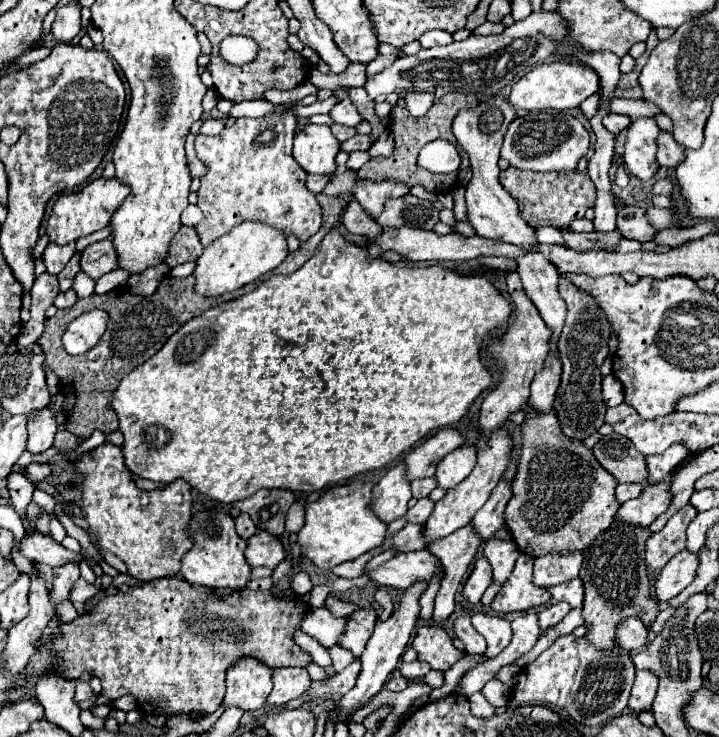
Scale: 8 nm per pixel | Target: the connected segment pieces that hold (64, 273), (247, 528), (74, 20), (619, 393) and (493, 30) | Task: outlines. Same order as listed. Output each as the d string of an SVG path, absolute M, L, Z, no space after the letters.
M77 250L77 252L73 254L73 258L69 260L69 264L59 272L57 278L59 278L59 286L61 286L61 290L69 290L69 288L71 288L75 274L81 270L79 260L81 260L81 250Z
M239 514L239 516L235 518L235 530L237 530L237 534L239 534L243 540L249 540L249 538L257 532L253 520L251 520L247 514Z
M69 2L57 10L57 18L53 22L51 34L59 42L71 42L81 30L81 6L77 2Z
M613 374L603 378L603 400L607 406L619 406L623 402L623 386Z
M486 21L481 26L477 27L472 33L477 35L491 35L491 34L500 34L504 31L505 27L502 23L491 23Z

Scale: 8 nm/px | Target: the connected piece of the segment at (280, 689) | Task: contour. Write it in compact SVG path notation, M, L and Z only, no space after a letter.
M275 668L273 670L273 690L267 698L269 706L283 708L293 698L299 698L309 690L311 678L305 668Z

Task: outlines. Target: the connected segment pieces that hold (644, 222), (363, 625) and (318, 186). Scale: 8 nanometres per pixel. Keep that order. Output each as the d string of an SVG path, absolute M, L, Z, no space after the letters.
M623 208L617 214L617 228L625 238L637 242L649 242L657 234L657 228L651 226L643 208Z
M361 608L353 612L347 622L347 630L339 640L339 646L347 648L349 652L355 654L355 658L359 658L365 650L369 636L373 634L375 618L377 618L377 612L373 608Z
M309 174L309 176L307 176L307 180L305 180L305 186L307 186L313 194L319 194L319 192L327 186L327 182L329 182L329 178L325 178L325 176Z

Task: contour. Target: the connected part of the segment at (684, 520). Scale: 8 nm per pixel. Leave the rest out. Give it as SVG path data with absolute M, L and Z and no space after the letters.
M685 506L681 512L669 518L667 526L661 532L653 534L647 540L647 570L651 576L655 576L669 558L685 548L685 530L695 516L697 510L693 506Z

